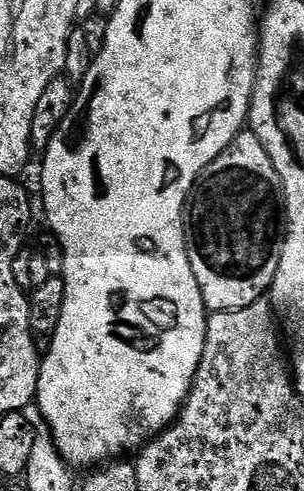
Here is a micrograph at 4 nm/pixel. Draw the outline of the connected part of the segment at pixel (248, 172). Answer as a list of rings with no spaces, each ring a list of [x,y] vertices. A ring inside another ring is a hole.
[[[239,132],[238,137],[199,174],[184,209],[184,223],[188,262],[192,262],[192,274],[196,274],[207,313],[244,310],[269,293],[286,244],[278,242],[286,240],[278,238],[280,226],[287,225],[286,195],[280,174],[276,174],[276,166],[272,166],[272,158],[268,158],[268,150],[264,150],[254,132]]]

